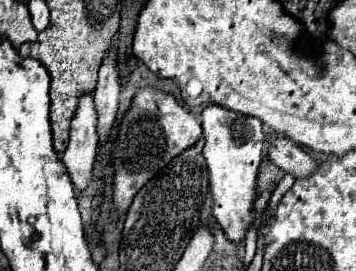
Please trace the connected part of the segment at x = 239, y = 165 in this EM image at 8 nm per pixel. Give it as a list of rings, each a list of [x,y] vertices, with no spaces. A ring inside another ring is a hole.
[[[209,103],[203,109],[201,119],[205,137],[205,161],[209,169],[209,187],[215,201],[213,215],[223,227],[225,235],[239,243],[245,235],[245,229],[253,223],[253,201],[257,193],[255,181],[259,163],[263,159],[263,123],[257,117],[235,113],[215,103]]]

